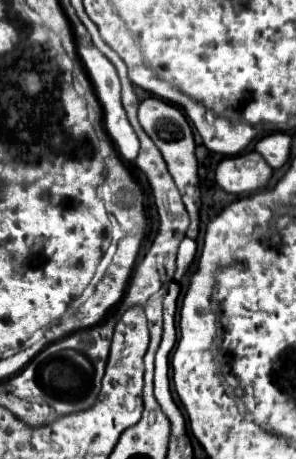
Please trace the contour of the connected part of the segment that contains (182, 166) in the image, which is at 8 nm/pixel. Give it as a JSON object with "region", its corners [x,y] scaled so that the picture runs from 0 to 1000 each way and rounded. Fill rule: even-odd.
{"region":[[[497,211],[470,229],[470,268],[483,285],[517,303],[517,312],[537,320],[551,333],[551,346],[571,364],[571,377],[584,381],[618,442],[645,468],[645,490],[632,503],[632,516],[666,521],[672,512],[672,460],[679,460],[679,416],[672,416],[672,377],[666,377],[666,346],[659,346],[659,312],[652,312],[652,290],[639,277],[639,264],[625,251],[578,224],[537,216],[537,211]]]}

